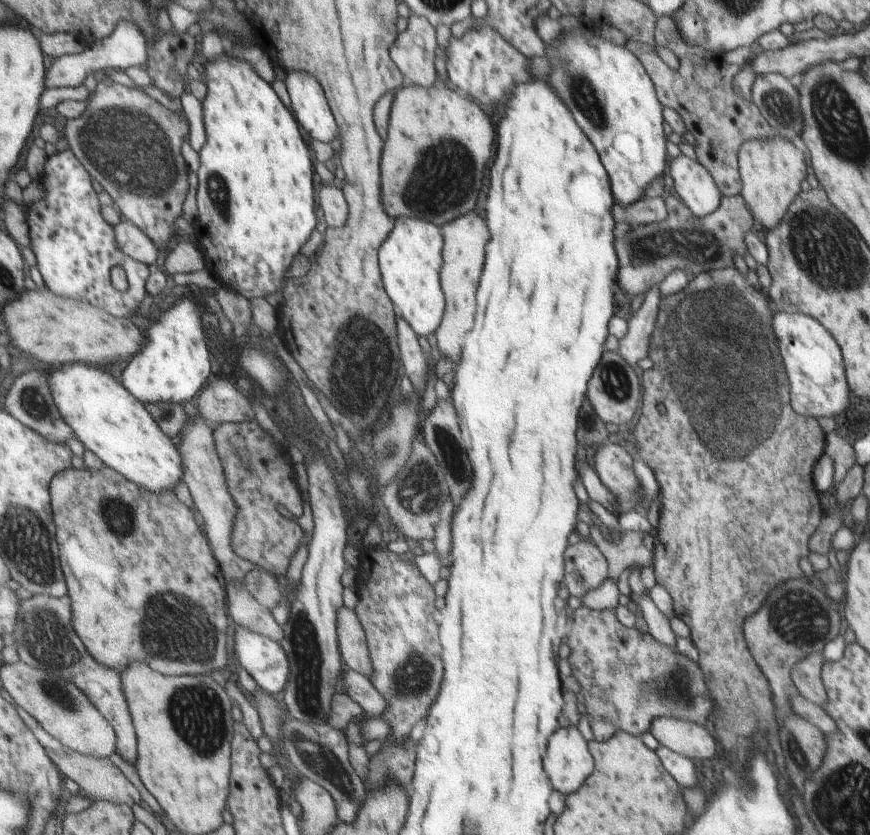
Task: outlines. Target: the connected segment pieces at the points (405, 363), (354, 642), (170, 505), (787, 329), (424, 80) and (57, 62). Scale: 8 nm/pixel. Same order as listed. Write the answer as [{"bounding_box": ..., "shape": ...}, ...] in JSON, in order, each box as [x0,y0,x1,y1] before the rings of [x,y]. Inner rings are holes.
[{"bounding_box":[397,318,427,394],"shape":[[[397,318],[397,344],[400,345],[402,374],[411,382],[412,390],[421,394],[425,388],[427,370],[417,338],[409,324]]]},{"bounding_box":[338,605,372,677],"shape":[[[344,605],[339,610],[338,635],[346,670],[355,670],[366,677],[371,676],[372,666],[363,628],[355,616],[355,610]]]},{"bounding_box":[52,465,231,676],"shape":[[[107,465],[99,470],[71,467],[61,471],[53,479],[52,506],[57,520],[60,560],[71,564],[71,568],[67,568],[69,570],[67,578],[71,586],[71,604],[83,604],[83,612],[75,610],[73,614],[73,626],[79,632],[81,640],[85,640],[89,654],[93,654],[97,662],[120,672],[131,662],[145,662],[157,672],[173,676],[183,674],[205,676],[229,664],[231,659],[227,658],[229,616],[225,608],[227,586],[221,584],[223,574],[215,564],[212,548],[207,544],[197,524],[193,508],[185,506],[173,490],[155,494],[131,482]],[[101,592],[113,592],[105,604],[101,604],[101,598],[105,598],[105,594]]]},{"bounding_box":[773,310,849,419],"shape":[[[777,310],[773,314],[773,332],[777,333],[777,340],[780,341],[779,352],[781,352],[785,374],[787,374],[793,410],[801,416],[811,415],[814,419],[819,416],[836,417],[837,414],[841,414],[849,402],[849,388],[845,384],[846,376],[843,376],[839,346],[829,332],[821,324],[817,324],[814,318],[809,318],[807,315]]]},{"bounding_box":[392,12,438,88],"shape":[[[413,12],[407,20],[405,30],[392,44],[392,61],[405,74],[408,84],[427,88],[438,83],[433,67],[437,54],[434,28],[423,16]]]},{"bounding_box":[46,20,150,88],"shape":[[[125,20],[121,24],[117,24],[115,32],[111,36],[105,36],[103,40],[97,41],[97,44],[89,46],[85,52],[81,54],[66,54],[50,60],[47,67],[46,86],[49,88],[75,87],[83,84],[83,80],[87,78],[87,74],[106,72],[114,69],[116,71],[124,71],[129,66],[146,65],[149,60],[148,49],[150,43],[145,38],[141,26],[137,26],[135,22]]]}]

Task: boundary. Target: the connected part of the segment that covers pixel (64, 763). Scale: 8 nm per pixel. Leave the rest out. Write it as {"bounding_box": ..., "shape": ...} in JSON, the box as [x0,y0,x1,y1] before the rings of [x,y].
{"bounding_box":[16,706,143,806],"shape":[[[19,706],[16,707],[21,713],[21,718],[25,720],[25,724],[29,725],[31,732],[37,736],[37,740],[44,745],[46,752],[49,752],[49,756],[53,759],[53,762],[61,768],[61,772],[63,772],[66,777],[69,777],[78,783],[87,794],[92,794],[95,799],[100,802],[107,800],[115,805],[129,804],[129,806],[135,806],[135,804],[138,804],[141,806],[143,802],[141,792],[127,780],[127,776],[125,776],[125,774],[123,774],[109,758],[89,757],[88,755],[82,755],[77,751],[72,751],[69,746],[65,746],[63,742],[57,740],[54,736],[51,736],[51,734],[47,732],[47,729],[24,708]]]}

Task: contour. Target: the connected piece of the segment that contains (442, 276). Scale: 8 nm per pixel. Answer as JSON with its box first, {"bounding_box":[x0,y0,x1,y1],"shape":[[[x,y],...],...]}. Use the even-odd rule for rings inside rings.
{"bounding_box":[435,216,489,362],"shape":[[[461,216],[453,220],[453,224],[441,225],[443,236],[443,266],[439,271],[439,284],[445,298],[445,310],[441,316],[441,324],[435,330],[435,346],[440,356],[445,356],[449,362],[454,362],[459,356],[459,342],[465,332],[463,324],[471,324],[471,310],[475,300],[475,284],[481,274],[483,264],[483,246],[489,238],[485,222],[475,216]]]}

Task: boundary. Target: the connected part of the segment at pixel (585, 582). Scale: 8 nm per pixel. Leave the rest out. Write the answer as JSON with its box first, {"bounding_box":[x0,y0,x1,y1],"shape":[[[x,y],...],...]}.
{"bounding_box":[565,538,607,598],"shape":[[[581,538],[577,544],[569,544],[569,552],[565,552],[565,580],[569,580],[571,596],[582,598],[605,578],[607,561],[593,542]]]}

